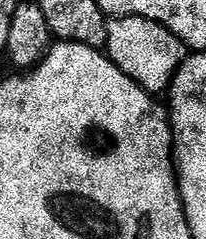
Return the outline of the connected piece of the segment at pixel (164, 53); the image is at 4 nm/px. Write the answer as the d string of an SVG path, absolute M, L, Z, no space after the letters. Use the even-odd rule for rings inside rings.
M113 18L106 25L106 44L109 59L113 61L135 84L139 84L147 93L154 96L164 95L173 84L181 63L187 57L184 42L169 31L165 26L146 18Z

